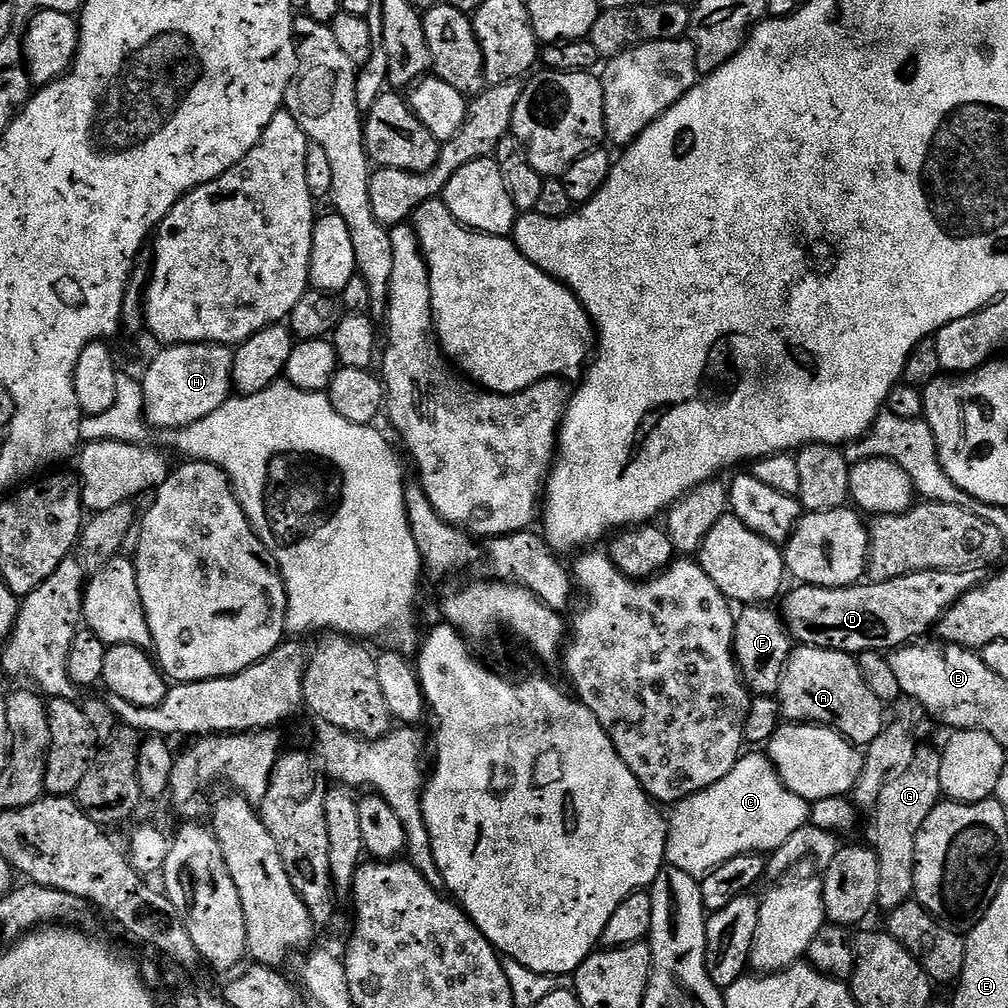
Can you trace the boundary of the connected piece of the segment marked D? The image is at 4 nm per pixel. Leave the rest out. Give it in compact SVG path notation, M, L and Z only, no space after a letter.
M922 570L881 584L861 582L849 588L802 584L783 597L782 619L789 636L800 646L853 654L864 651L888 654L927 637L924 635L931 628L933 631L966 593L981 584L981 573L976 570Z

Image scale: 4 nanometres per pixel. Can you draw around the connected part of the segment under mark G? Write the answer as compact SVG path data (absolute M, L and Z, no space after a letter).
M917 747L902 768L891 773L882 786L880 797L874 809L876 815L876 857L878 858L878 898L876 908L891 912L913 899L914 850L918 830L922 822L941 803L940 791L940 752L932 748Z

